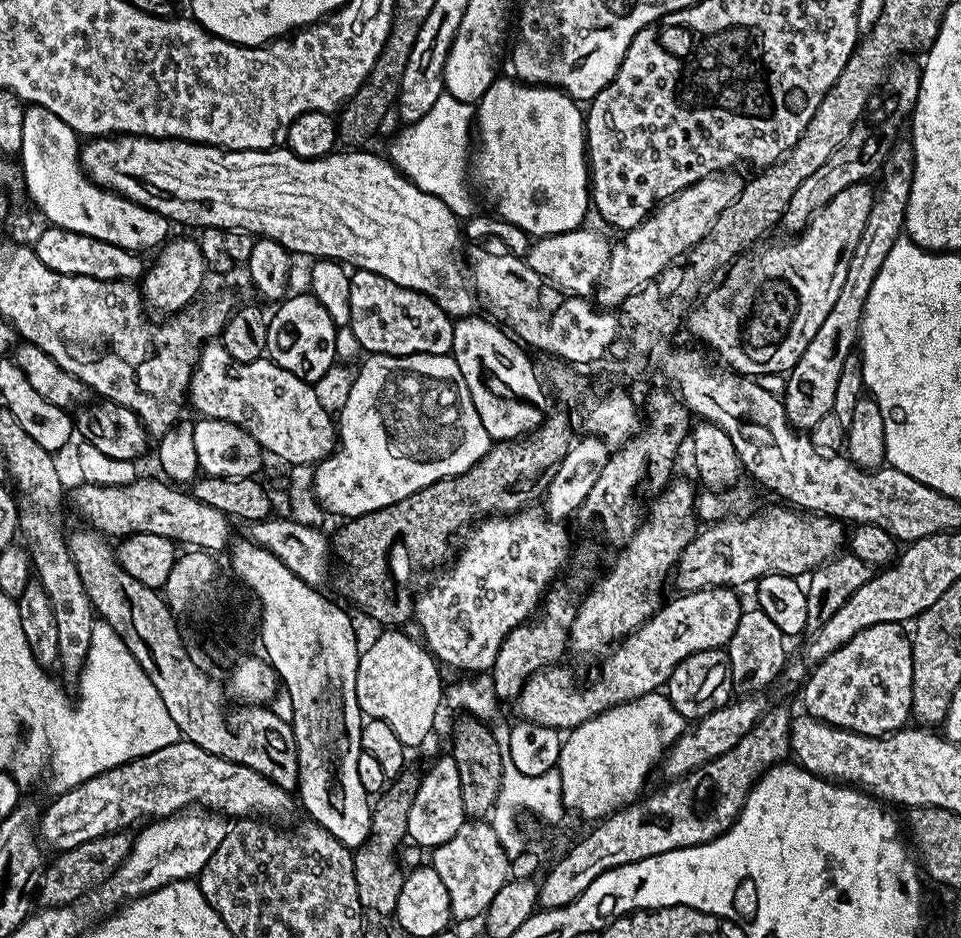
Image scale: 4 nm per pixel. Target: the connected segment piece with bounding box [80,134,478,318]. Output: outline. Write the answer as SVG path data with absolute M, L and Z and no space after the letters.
M113 134L89 139L80 149L80 166L93 184L98 184L109 192L117 192L118 195L125 196L126 199L133 200L134 203L149 208L152 212L157 212L173 225L189 224L190 227L196 228L195 230L219 228L221 230L251 232L257 238L278 242L287 252L295 254L297 257L300 255L334 260L339 261L344 266L353 264L351 266L353 269L362 272L382 274L382 278L390 278L390 282L394 282L398 286L406 286L410 290L426 294L434 303L442 306L442 310L450 317L459 318L473 315L475 308L472 307L478 304L478 300L470 287L469 277L466 275L466 256L462 248L460 252L462 224L452 213L450 206L446 206L446 202L442 202L442 198L434 198L434 194L426 194L426 190L411 184L407 176L397 169L391 159L384 157L383 160L382 157L375 156L372 152L360 152L364 150L340 151L333 150L327 156L319 156L316 160L304 160L298 154L291 152L287 146L267 148L266 150L225 150L215 148L213 144L194 144L191 140L169 140L154 136Z

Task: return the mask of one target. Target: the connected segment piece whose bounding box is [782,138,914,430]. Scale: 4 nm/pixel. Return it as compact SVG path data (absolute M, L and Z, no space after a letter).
M900 138L893 144L878 168L878 181L874 188L876 201L870 206L870 218L866 218L866 230L854 246L850 266L846 270L846 282L842 282L842 294L838 302L826 314L826 322L818 326L818 334L810 338L810 346L798 358L798 362L787 373L782 391L786 418L797 430L810 430L821 418L832 412L834 406L834 389L838 387L838 378L842 378L844 364L853 355L858 344L860 319L864 316L864 306L870 286L890 252L890 246L901 239L904 232L906 206L910 202L910 186L914 178L914 150L911 139Z

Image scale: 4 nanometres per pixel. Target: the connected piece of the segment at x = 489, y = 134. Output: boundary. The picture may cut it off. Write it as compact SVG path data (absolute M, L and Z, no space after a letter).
M497 78L493 80L492 85L488 87L484 96L481 96L474 108L474 136L480 141L475 141L474 155L471 157L470 172L478 183L484 187L484 196L492 200L495 215L501 216L506 222L518 226L530 238L539 238L549 236L550 234L562 234L575 228L581 227L585 223L584 215L590 212L590 173L588 170L588 161L586 159L586 141L584 139L584 118L585 113L581 105L566 93L558 88L550 88L542 84L526 84L517 82L515 79Z

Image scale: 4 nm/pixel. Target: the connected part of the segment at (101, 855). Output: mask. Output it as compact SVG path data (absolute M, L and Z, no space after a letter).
M108 832L104 836L94 838L90 842L82 842L82 846L74 846L74 850L66 850L55 857L56 861L45 867L40 877L38 900L43 907L61 908L83 901L84 897L105 877L112 875L120 863L128 857L132 849L133 837L120 832Z

